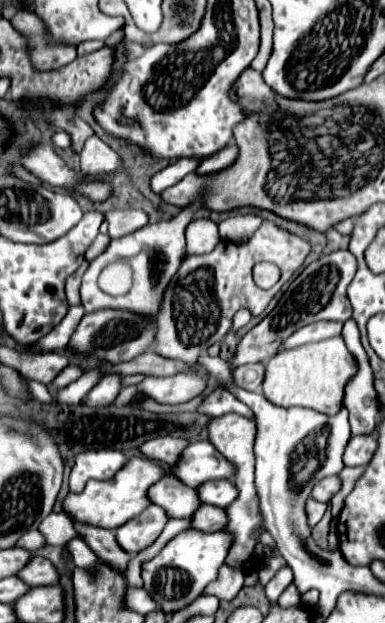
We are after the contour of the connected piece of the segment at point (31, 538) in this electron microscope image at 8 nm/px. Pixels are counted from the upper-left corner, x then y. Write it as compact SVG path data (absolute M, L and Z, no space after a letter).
M29 531L29 533L25 533L23 537L25 537L25 539L21 539L21 541L17 543L17 547L25 547L25 549L29 549L29 551L37 551L37 549L45 547L45 543L47 543L41 531Z

